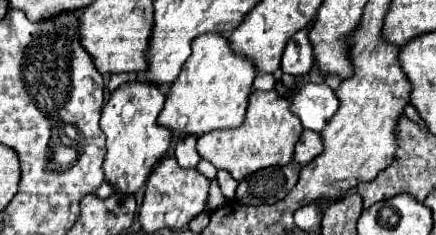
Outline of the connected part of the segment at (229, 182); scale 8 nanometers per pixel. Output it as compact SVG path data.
M219 170L219 172L217 172L217 182L219 182L219 186L221 186L223 196L229 198L229 200L233 200L233 198L235 198L235 188L237 188L239 182L237 182L233 176L229 176L229 172L225 172L225 170Z

